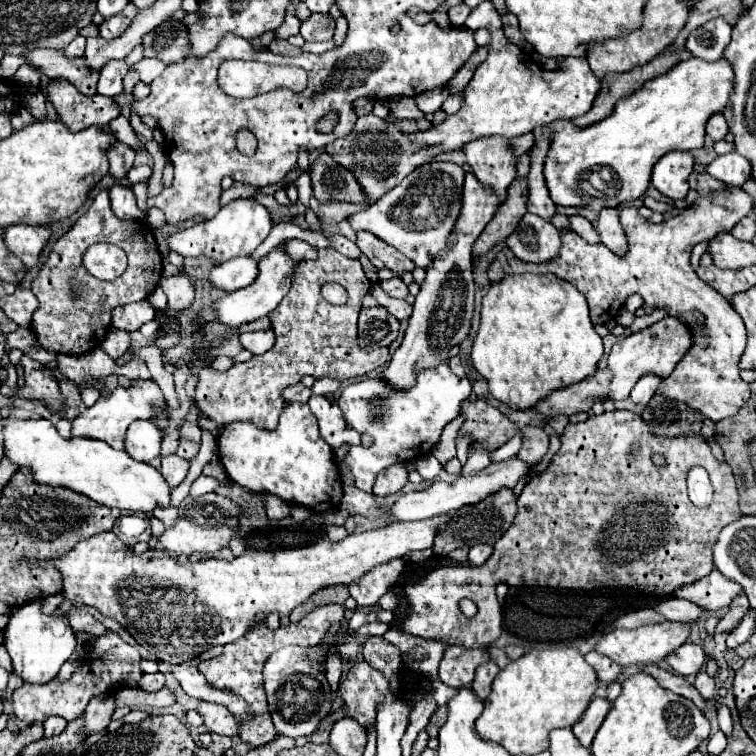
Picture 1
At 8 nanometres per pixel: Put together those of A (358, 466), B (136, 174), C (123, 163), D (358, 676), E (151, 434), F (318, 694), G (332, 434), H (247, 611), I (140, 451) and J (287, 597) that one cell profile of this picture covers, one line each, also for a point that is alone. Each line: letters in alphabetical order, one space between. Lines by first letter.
A
B
C
D
E I
F
G
H J

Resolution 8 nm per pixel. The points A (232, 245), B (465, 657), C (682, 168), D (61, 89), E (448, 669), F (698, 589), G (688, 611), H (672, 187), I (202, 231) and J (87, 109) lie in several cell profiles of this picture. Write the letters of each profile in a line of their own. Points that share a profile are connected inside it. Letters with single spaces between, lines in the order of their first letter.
A I
B E
C H
D J
F
G

